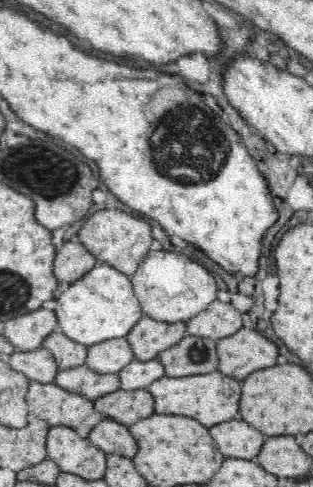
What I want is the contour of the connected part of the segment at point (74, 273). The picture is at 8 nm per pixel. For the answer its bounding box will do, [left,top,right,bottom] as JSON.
[53,241,96,284]

